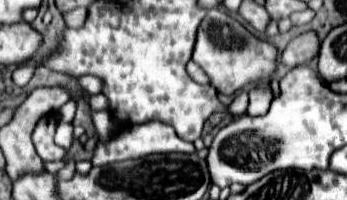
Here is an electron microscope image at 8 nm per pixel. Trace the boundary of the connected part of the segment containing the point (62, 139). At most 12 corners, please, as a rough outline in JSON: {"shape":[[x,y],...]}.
{"shape":[[59,124],[55,142],[67,150],[73,140],[73,126]]}

